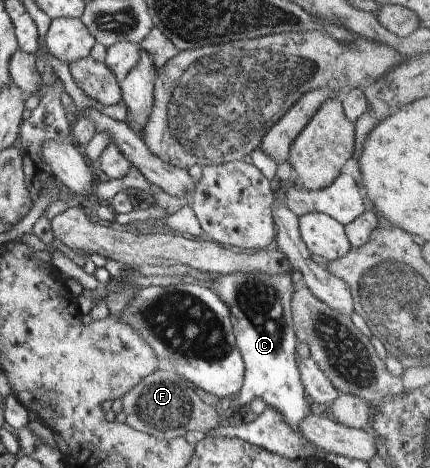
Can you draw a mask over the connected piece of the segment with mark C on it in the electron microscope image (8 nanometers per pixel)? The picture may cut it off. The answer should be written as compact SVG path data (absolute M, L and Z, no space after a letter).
M235 271L233 274L229 273L226 275L215 275L211 273L209 274L214 277L211 282L208 282L206 284L206 286L207 288L211 289L221 299L221 302L228 308L228 317L229 317L230 325L232 326L232 333L235 339L235 346L237 347L237 350L240 352L242 363L244 364L243 382L241 388L239 388L239 390L236 392L237 406L233 407L232 409L227 408L224 411L223 416L225 420L236 420L240 418L242 412L248 408L248 404L251 401L251 399L257 397L257 398L262 398L262 401L266 404L266 406L270 406L271 408L278 410L283 415L285 422L292 429L295 429L300 434L300 422L303 421L305 417L308 417L311 414L311 412L309 410L310 401L307 399L305 391L303 390L303 385L298 371L298 366L295 365L297 364L295 362L298 359L295 350L295 346L297 342L292 329L292 314L290 311L290 298L293 290L296 287L291 283L290 274L279 273L279 274L270 275L267 273L262 273L261 271L249 271L249 272Z

